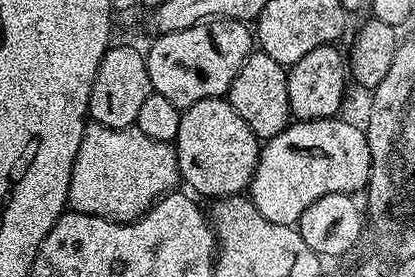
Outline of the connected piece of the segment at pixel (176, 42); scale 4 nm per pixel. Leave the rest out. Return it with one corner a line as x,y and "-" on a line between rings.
211,19
192,25
188,29
180,29
176,33
158,35
150,51
145,52
148,65
148,77
153,94
168,97
172,105
185,109
196,105
196,101
216,99
225,96
230,90
236,73
244,65
244,61
256,47
256,39
251,28
238,19

